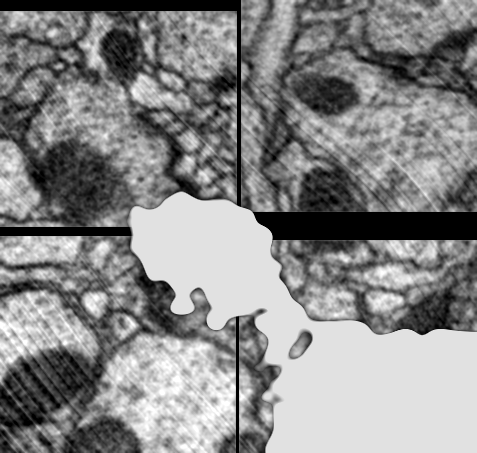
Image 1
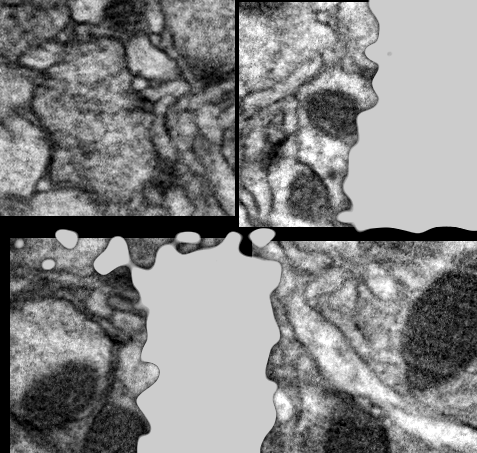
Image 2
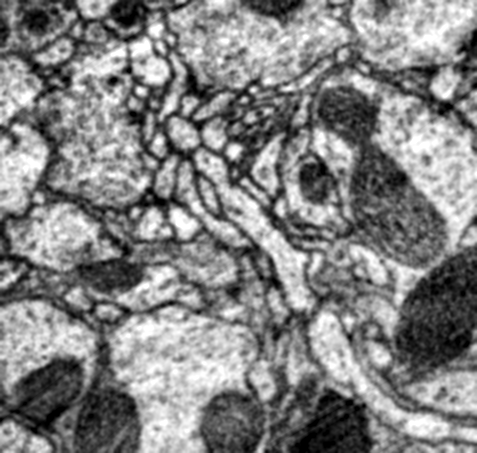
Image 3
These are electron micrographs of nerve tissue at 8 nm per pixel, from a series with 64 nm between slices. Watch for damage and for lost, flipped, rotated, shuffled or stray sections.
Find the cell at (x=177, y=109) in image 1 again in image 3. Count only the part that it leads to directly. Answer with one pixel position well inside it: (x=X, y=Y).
(x=150, y=70)

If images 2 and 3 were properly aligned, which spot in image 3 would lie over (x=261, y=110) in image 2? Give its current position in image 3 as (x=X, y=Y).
(x=273, y=104)

